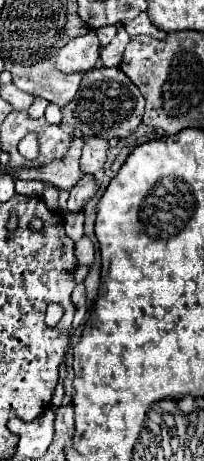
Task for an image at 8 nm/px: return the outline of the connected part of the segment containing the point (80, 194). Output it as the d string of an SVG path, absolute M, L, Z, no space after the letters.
M82 177L78 185L72 187L70 197L68 197L68 209L82 209L86 201L94 197L94 179L92 177Z

